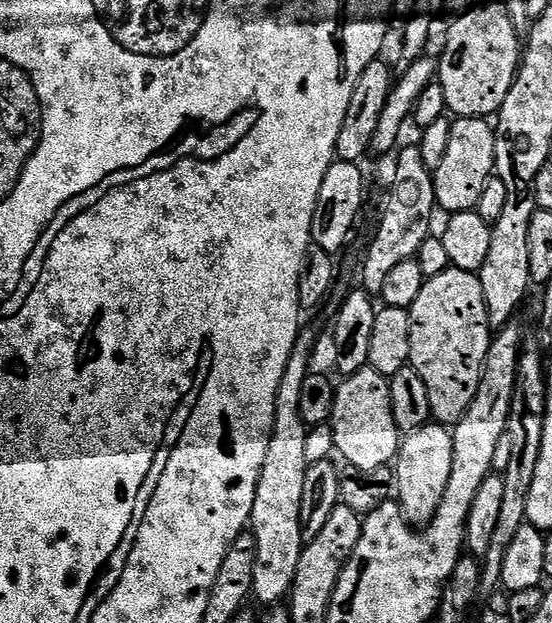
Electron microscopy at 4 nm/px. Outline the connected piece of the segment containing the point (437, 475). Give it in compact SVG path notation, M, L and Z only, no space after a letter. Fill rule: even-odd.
M429 423L418 427L418 431L403 434L400 450L396 452L394 462L394 472L396 475L395 496L398 498L398 504L404 512L405 519L413 527L429 525L442 503L442 497L446 495L446 483L450 483L450 471L454 467L452 434L453 430L449 426L439 423Z

